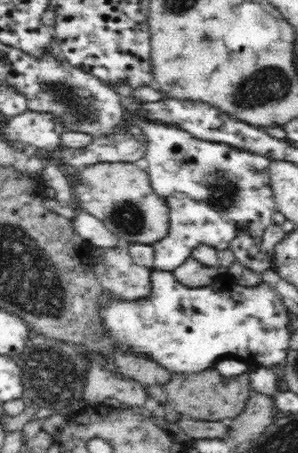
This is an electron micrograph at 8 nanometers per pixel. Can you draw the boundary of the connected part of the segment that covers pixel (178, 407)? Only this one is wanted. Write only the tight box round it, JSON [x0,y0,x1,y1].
[148,367,254,422]

